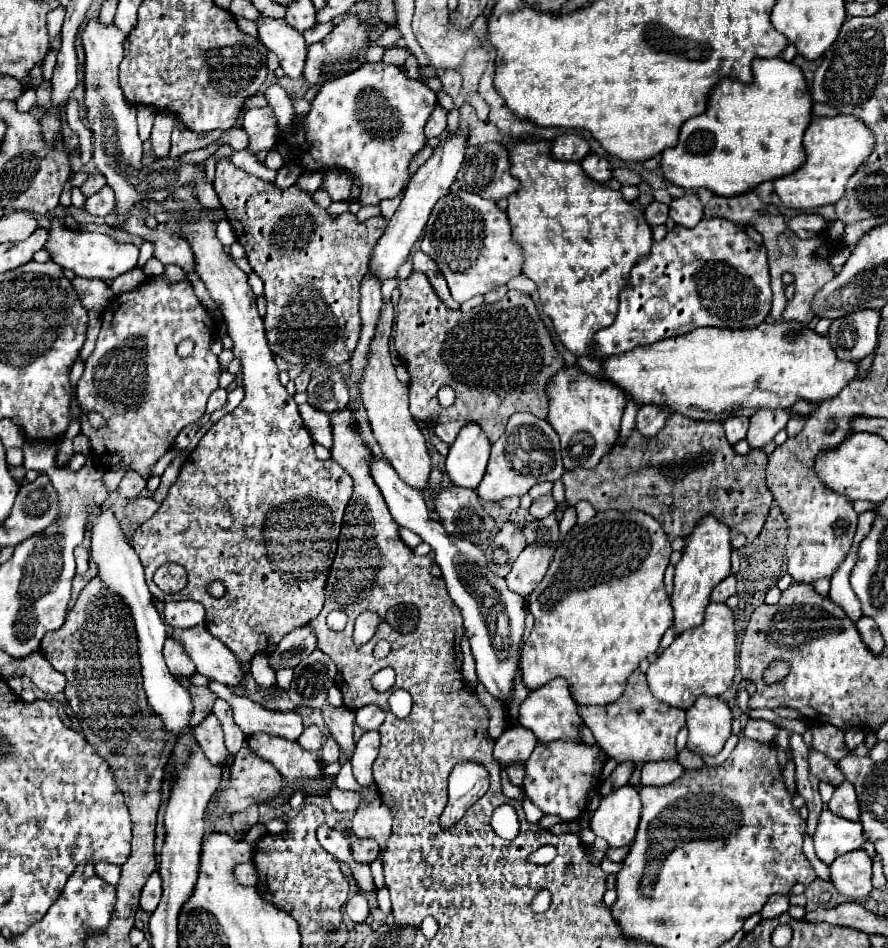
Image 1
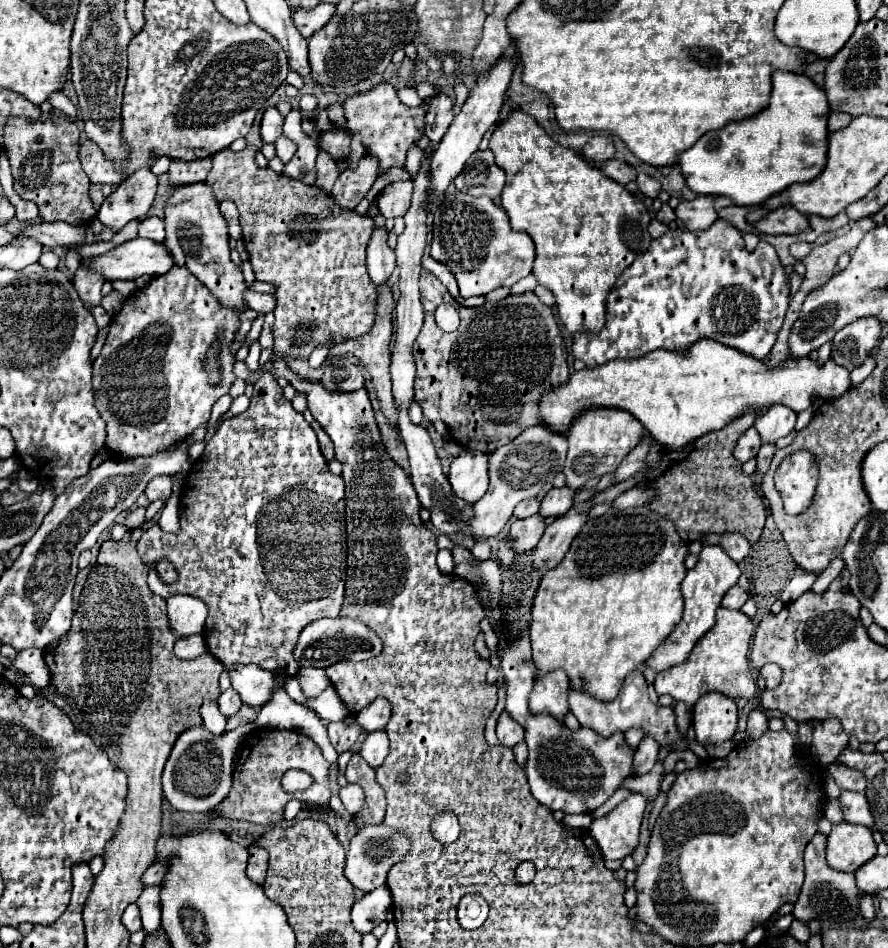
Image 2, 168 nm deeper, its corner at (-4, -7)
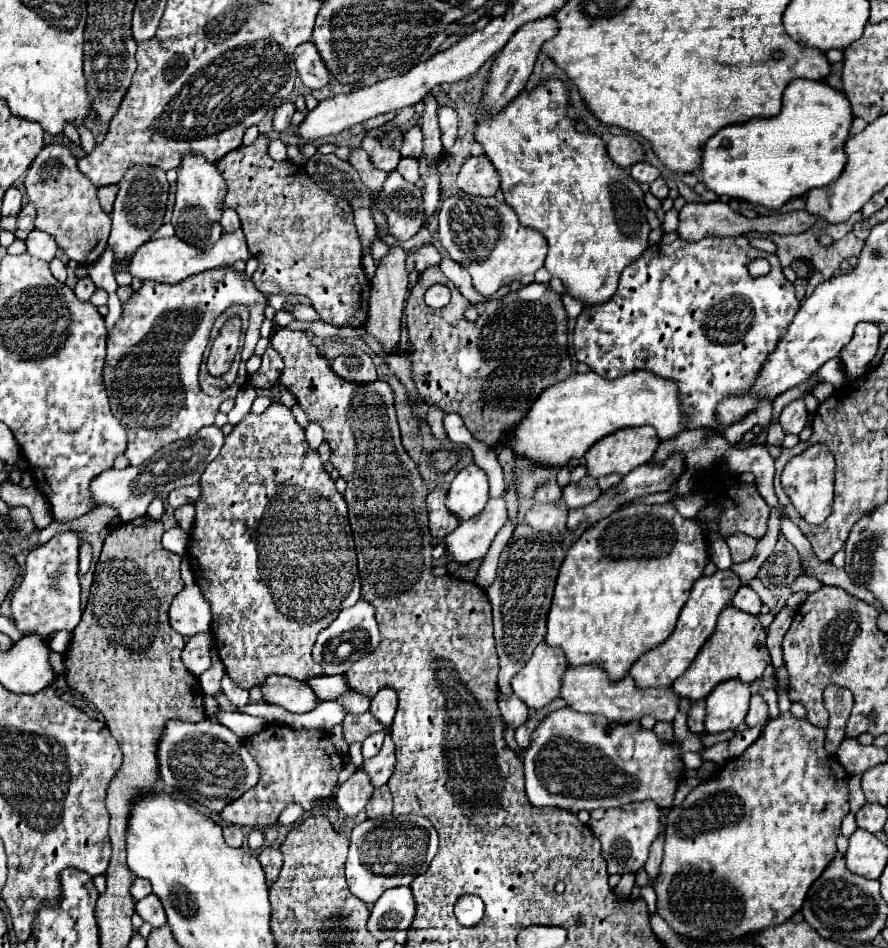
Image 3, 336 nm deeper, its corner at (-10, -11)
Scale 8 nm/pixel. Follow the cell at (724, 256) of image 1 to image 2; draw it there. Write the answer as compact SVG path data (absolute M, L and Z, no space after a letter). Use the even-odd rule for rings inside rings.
M717 220L711 228L701 232L669 230L633 260L633 264L619 276L611 296L607 296L607 324L595 336L573 336L573 356L583 360L589 368L603 366L617 358L641 358L653 350L681 350L687 352L693 342L711 338L719 344L745 352L751 358L767 360L779 328L783 326L789 306L789 280L775 248L759 240L755 250L747 250L741 232L727 220Z

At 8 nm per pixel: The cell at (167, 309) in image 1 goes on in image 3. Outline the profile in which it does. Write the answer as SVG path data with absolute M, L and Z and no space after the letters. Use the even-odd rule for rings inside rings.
M233 268L205 270L177 284L145 280L141 290L137 290L131 300L123 304L123 316L107 338L103 376L111 410L127 430L125 456L133 466L143 464L163 446L177 440L187 440L203 426L213 424L219 404L237 396L241 386L247 382L245 362L253 354L259 340L259 326L265 318L265 306L265 294L261 294L243 272L235 272ZM233 304L243 304L249 308L249 330L241 351L235 384L221 396L211 398L199 388L199 364L203 350L207 348L213 322Z

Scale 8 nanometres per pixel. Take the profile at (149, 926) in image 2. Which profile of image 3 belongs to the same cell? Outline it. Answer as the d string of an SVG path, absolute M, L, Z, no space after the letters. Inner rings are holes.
M149 894L137 902L137 914L143 918L143 922L151 924L153 928L161 928L167 922L165 910L155 894Z

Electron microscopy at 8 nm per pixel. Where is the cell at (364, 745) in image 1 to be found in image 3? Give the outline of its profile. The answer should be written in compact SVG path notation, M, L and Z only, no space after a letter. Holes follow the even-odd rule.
M385 734L385 742L383 742L379 754L373 758L367 758L363 762L363 770L371 778L373 788L379 788L379 786L387 784L389 776L393 774L393 766L395 766L395 744L393 744L391 736Z

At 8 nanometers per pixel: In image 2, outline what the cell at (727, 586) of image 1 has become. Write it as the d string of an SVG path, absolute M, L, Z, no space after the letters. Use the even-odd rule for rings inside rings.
M733 586L725 596L723 596L723 608L741 608L745 602L749 600L749 596L747 596L747 592L743 590L743 588L739 588L739 586Z

